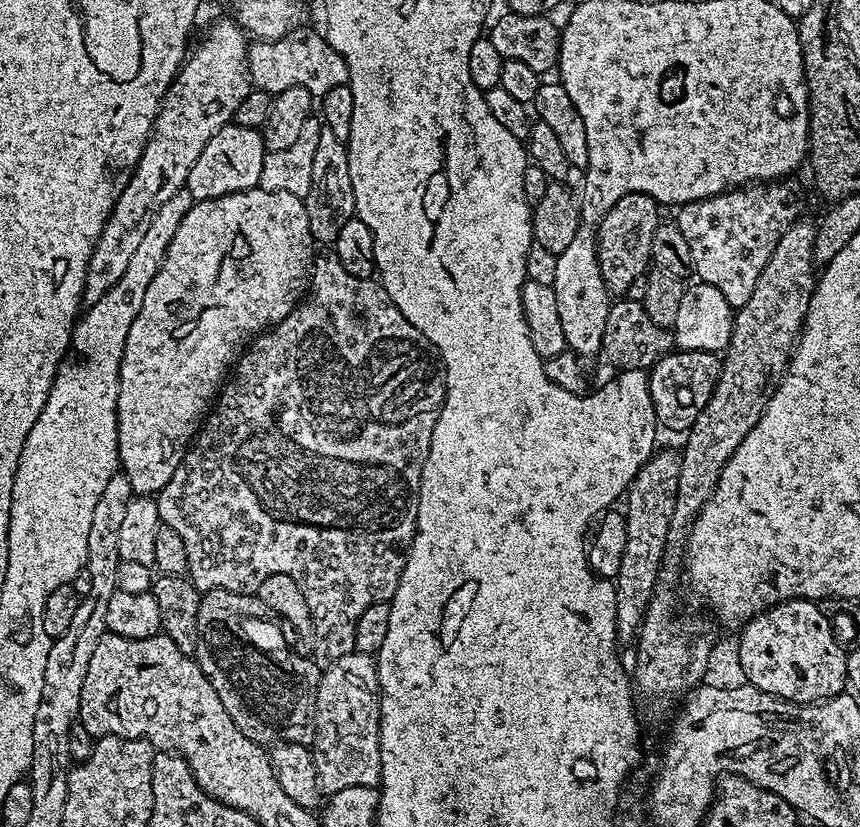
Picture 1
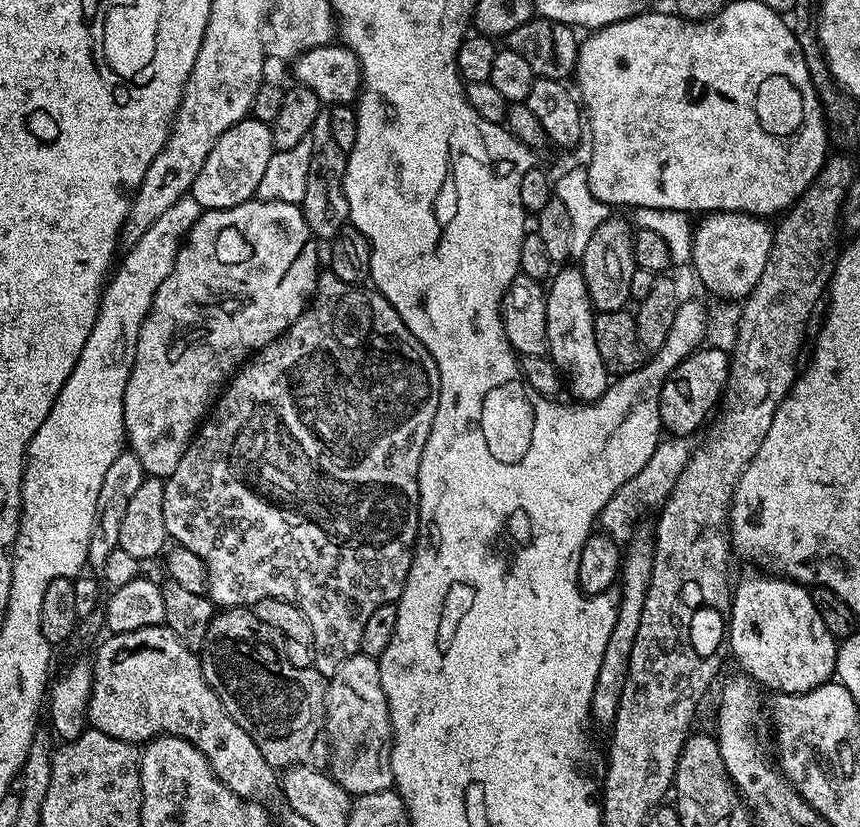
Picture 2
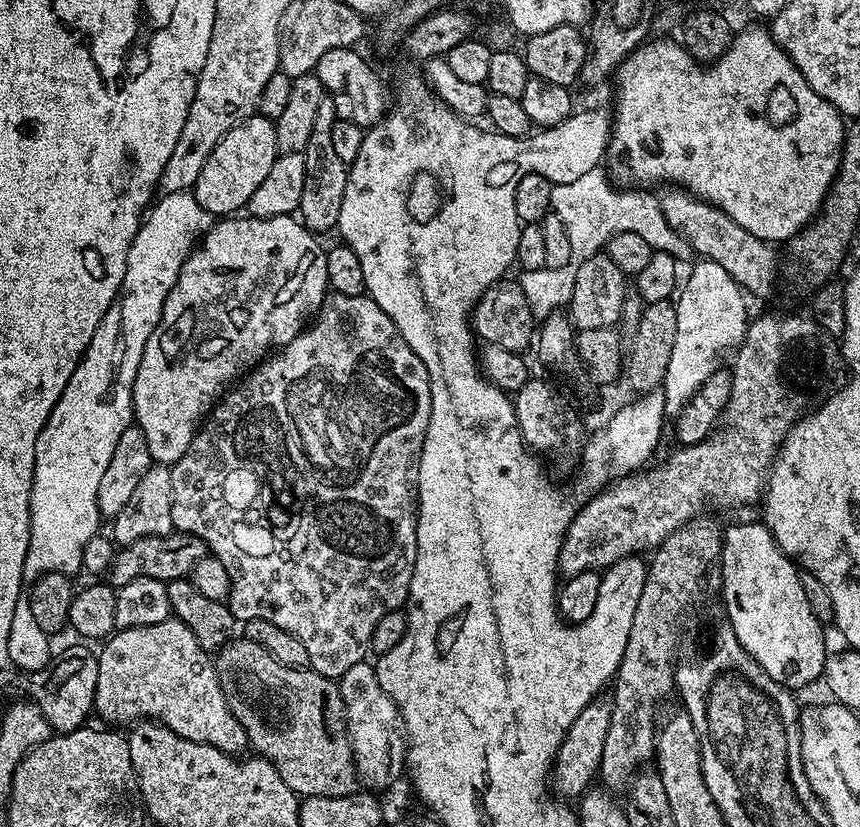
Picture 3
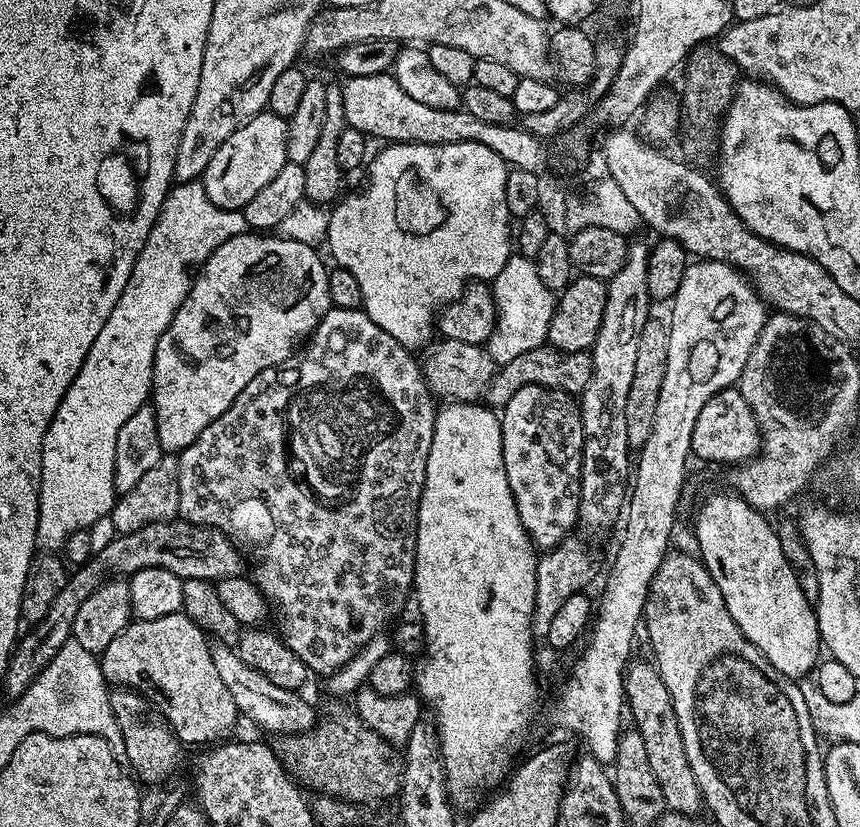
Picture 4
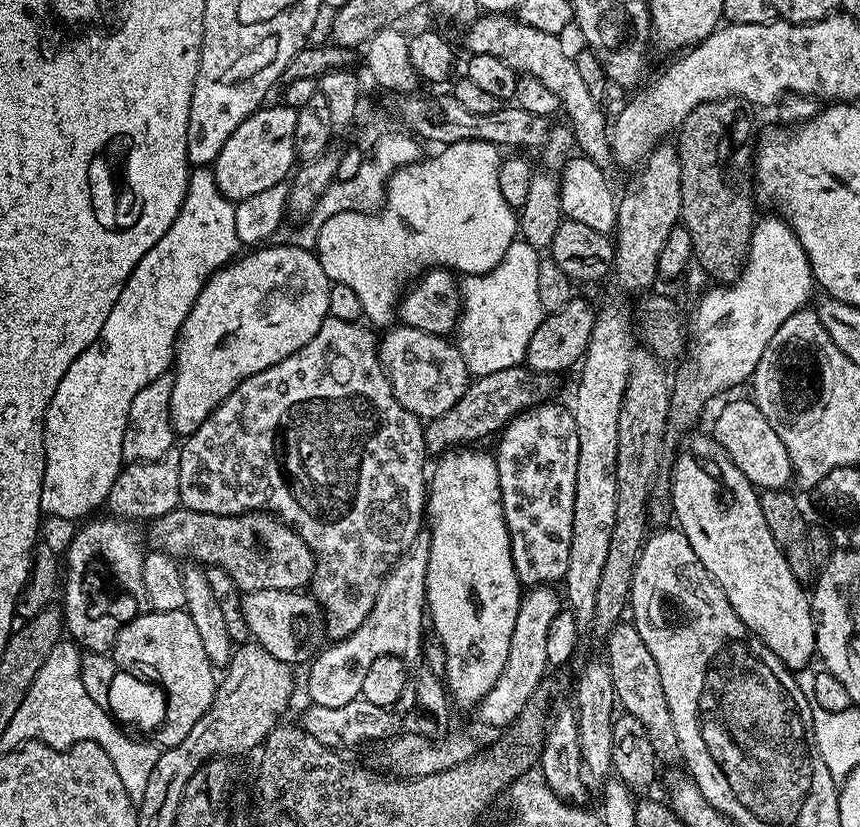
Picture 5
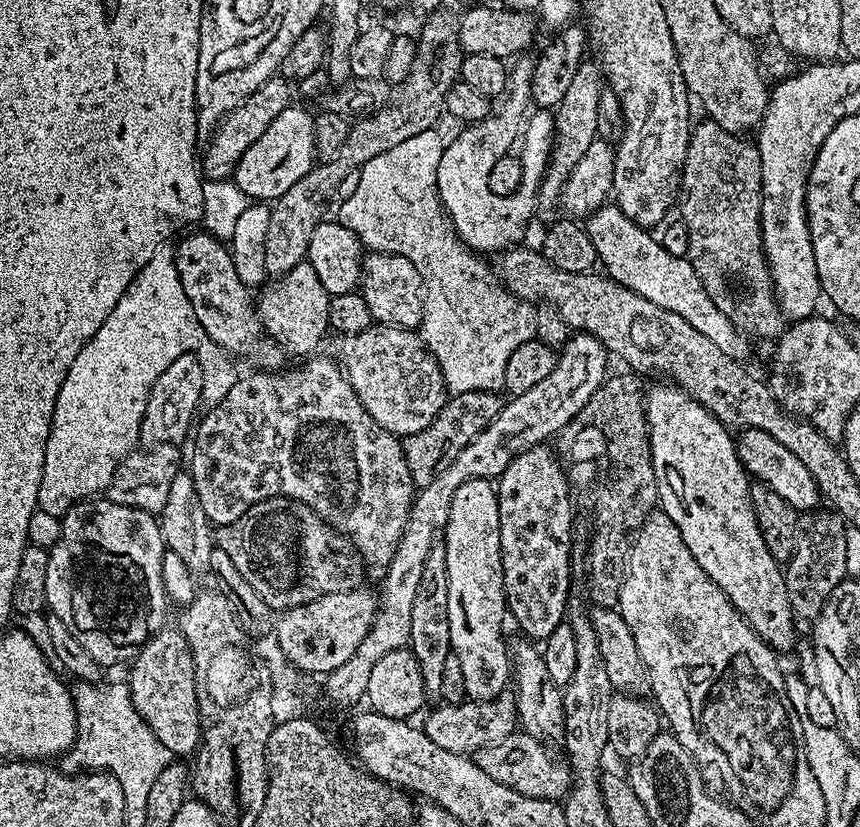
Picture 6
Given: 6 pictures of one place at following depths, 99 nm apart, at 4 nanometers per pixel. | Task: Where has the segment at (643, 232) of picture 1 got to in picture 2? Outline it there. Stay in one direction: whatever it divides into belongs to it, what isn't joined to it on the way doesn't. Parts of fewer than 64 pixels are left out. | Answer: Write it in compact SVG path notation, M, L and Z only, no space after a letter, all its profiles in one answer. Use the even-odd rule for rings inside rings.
M609 218L591 235L583 256L579 257L578 267L586 278L592 295L592 306L597 313L618 312L629 307L632 300L630 278L634 278L634 270L637 268L632 245L633 235L631 223L628 225L624 220Z

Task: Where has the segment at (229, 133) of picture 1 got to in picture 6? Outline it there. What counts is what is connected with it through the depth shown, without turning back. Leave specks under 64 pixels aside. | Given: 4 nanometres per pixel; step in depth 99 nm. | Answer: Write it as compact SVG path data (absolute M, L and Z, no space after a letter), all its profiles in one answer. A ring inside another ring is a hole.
M289 106L270 122L266 134L242 154L234 173L238 190L248 196L252 202L273 202L286 193L294 182L306 176L307 172L317 163L316 125L313 113L304 108Z

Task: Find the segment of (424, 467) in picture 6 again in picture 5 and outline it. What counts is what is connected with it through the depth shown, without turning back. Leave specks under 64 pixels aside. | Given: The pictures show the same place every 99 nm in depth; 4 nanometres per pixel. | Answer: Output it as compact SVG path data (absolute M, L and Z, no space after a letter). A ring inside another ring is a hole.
M527 366L497 370L495 374L475 377L469 383L466 394L462 394L462 398L458 398L458 402L454 402L446 414L437 420L427 421L424 430L427 455L439 458L446 452L471 445L471 440L484 440L492 435L495 437L516 416L545 403L551 397L548 395L556 388L552 380L555 379L549 373L533 372Z

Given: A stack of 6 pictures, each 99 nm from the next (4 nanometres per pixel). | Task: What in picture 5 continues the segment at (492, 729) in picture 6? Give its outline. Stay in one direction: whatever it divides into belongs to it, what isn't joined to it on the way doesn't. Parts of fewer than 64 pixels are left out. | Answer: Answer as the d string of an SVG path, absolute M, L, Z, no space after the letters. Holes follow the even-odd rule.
M532 586L521 595L514 634L510 634L506 666L498 673L494 686L478 705L481 722L492 728L507 729L532 701L532 695L545 683L544 671L550 668L546 658L546 637L550 631L550 622L554 622L562 610L561 593L557 589L556 593L554 589L552 586Z

